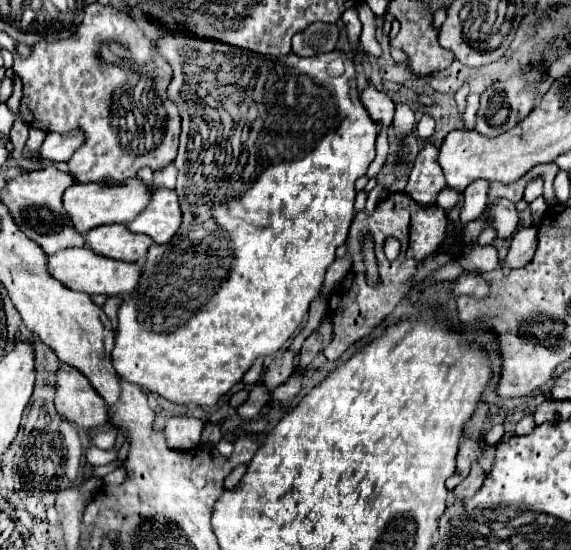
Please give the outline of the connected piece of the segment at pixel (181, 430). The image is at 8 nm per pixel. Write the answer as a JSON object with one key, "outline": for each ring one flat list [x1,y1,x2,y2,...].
{"outline":[[181,416,181,418,167,418,163,432,165,432,167,444,173,450,191,450,193,446,199,444,201,428,203,428,203,422]]}

